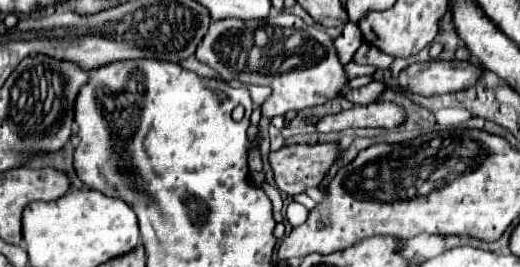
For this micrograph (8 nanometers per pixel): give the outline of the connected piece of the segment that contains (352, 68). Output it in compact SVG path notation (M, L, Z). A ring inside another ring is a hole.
M353 61L345 65L345 75L347 75L347 79L359 77L359 75L373 75L373 71L375 71L375 67L371 67L371 65L357 65L357 63L353 63Z

